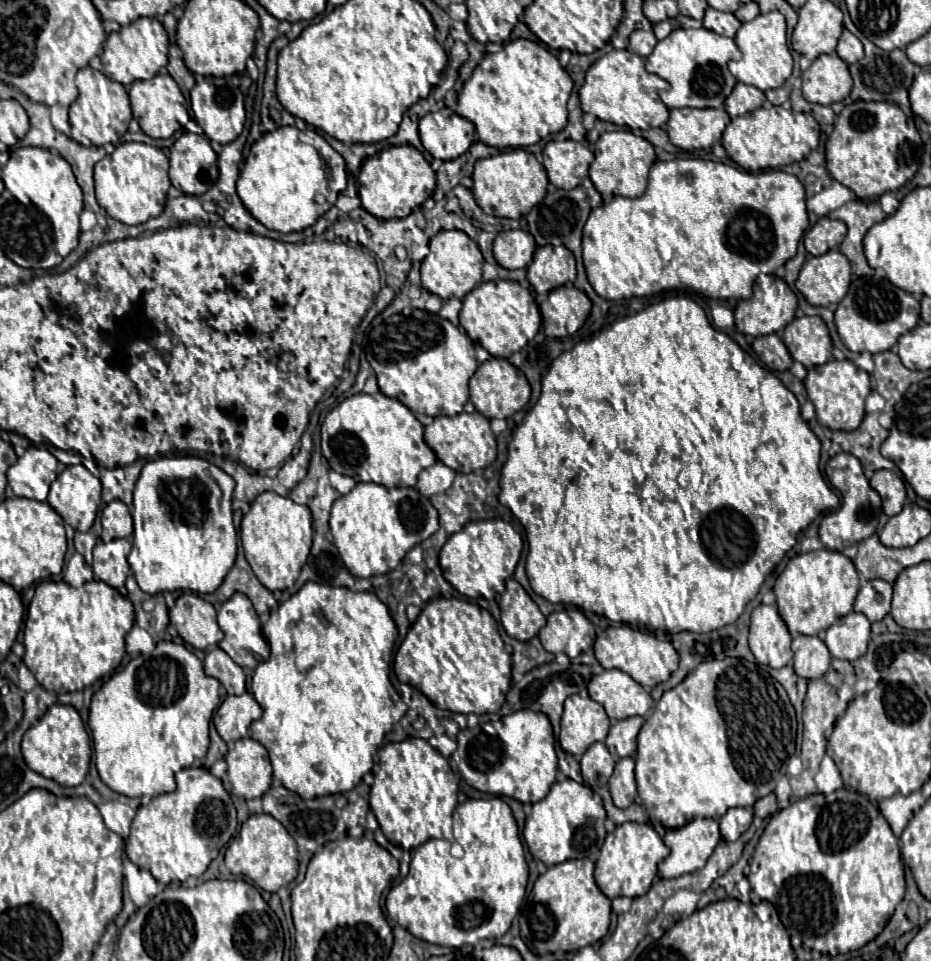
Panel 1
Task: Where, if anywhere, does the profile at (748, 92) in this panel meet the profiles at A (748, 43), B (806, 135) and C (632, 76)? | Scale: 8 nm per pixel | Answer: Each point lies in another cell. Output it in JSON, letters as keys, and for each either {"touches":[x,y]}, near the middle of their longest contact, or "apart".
{"A":{"touches":[752,85]},"B":{"touches":[749,112]},"C":"apart"}

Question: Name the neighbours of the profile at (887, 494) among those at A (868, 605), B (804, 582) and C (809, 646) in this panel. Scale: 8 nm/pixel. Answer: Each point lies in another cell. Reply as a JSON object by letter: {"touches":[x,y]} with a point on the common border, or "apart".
{"A":"apart","B":"apart","C":"apart"}

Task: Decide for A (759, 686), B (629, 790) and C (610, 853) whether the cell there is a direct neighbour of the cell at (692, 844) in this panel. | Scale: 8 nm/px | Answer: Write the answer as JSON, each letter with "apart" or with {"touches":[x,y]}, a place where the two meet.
{"A":{"touches":[693,819]},"B":"apart","C":{"touches":[664,858]}}

